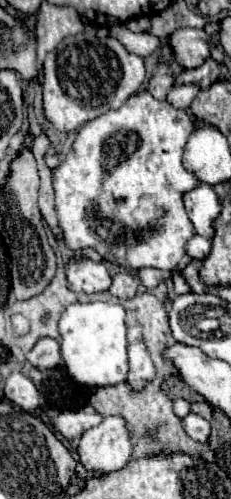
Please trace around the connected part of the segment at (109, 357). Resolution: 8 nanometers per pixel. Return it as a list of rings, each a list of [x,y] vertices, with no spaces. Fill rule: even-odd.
[[[90,302],[72,304],[66,308],[58,324],[60,352],[68,370],[68,376],[82,386],[114,386],[126,380],[128,356],[126,356],[126,326],[124,308],[120,304]]]

